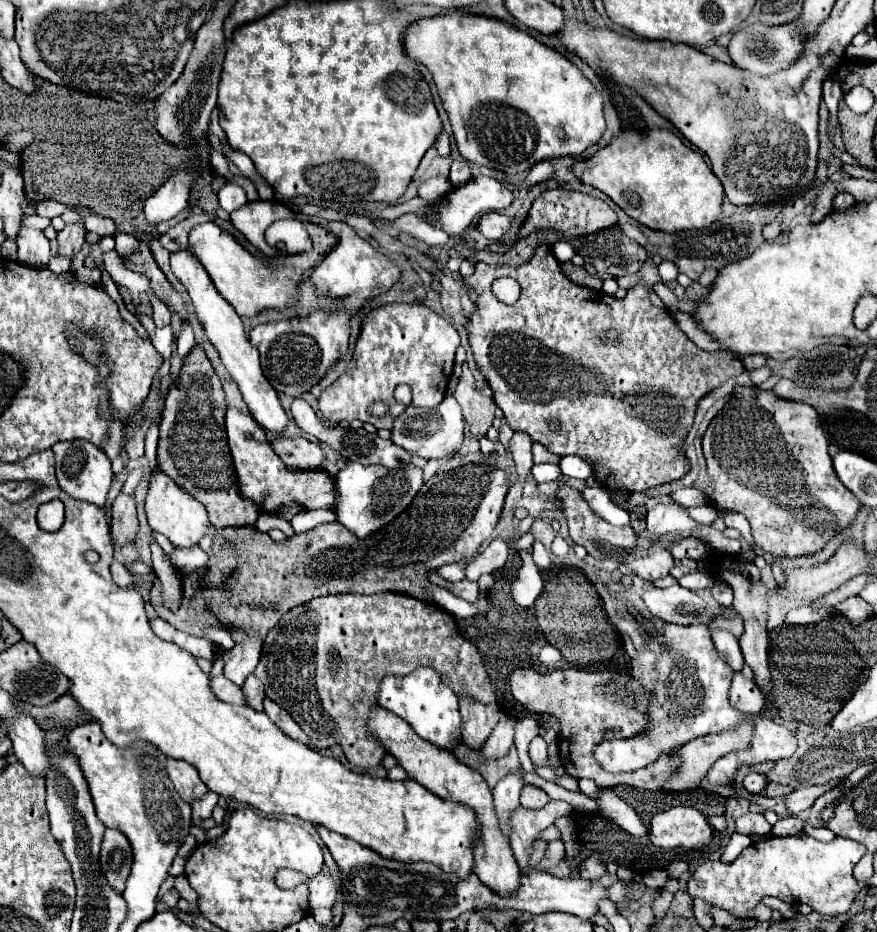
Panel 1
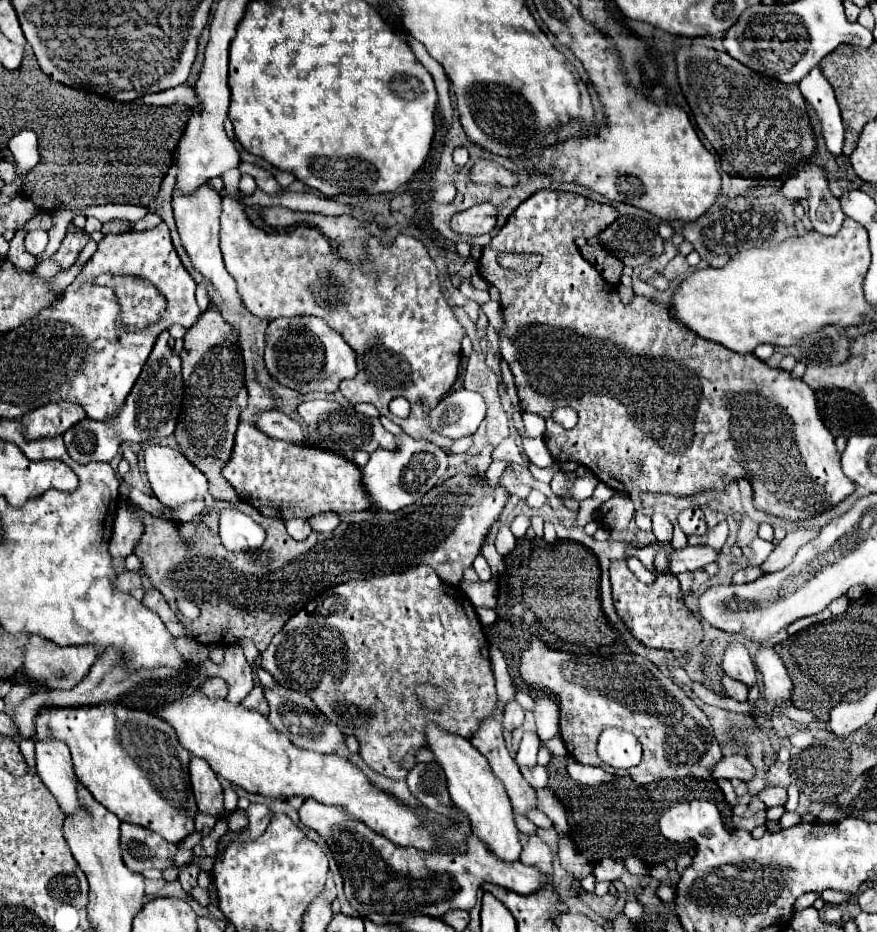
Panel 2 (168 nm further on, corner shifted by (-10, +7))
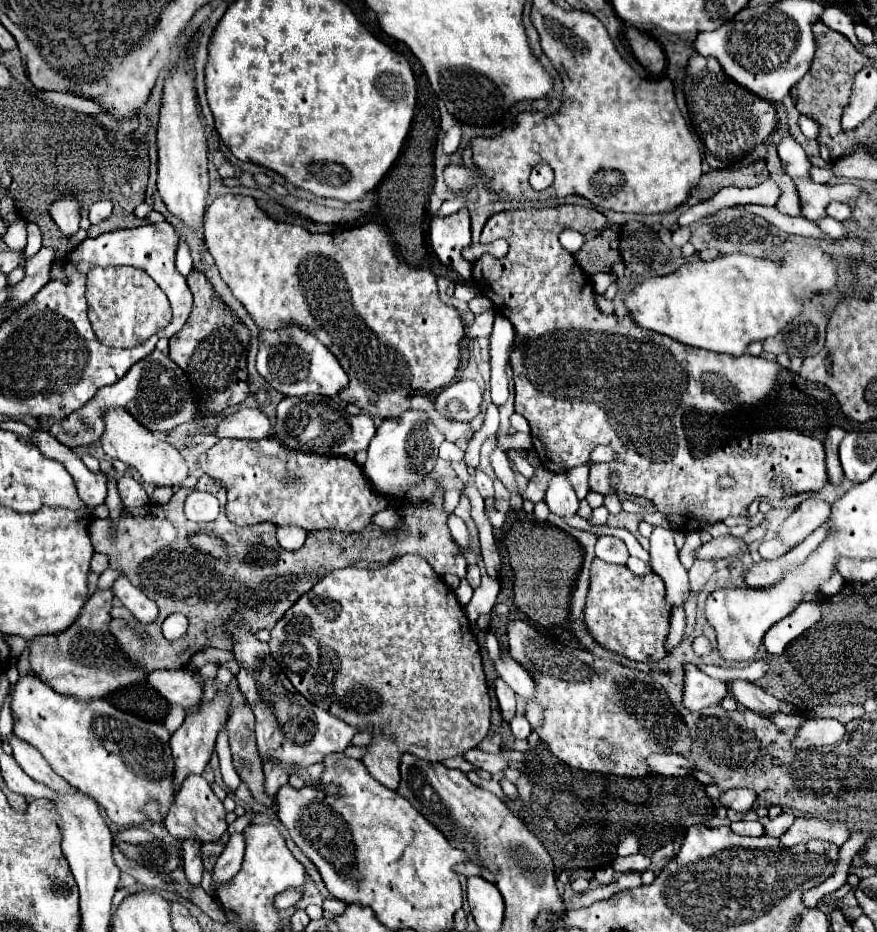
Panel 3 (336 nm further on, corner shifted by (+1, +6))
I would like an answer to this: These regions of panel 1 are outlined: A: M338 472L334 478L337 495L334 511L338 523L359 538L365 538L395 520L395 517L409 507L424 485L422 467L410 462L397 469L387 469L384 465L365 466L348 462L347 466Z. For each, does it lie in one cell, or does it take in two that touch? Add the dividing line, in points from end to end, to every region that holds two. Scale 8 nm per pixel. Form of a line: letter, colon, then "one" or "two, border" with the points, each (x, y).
A: one

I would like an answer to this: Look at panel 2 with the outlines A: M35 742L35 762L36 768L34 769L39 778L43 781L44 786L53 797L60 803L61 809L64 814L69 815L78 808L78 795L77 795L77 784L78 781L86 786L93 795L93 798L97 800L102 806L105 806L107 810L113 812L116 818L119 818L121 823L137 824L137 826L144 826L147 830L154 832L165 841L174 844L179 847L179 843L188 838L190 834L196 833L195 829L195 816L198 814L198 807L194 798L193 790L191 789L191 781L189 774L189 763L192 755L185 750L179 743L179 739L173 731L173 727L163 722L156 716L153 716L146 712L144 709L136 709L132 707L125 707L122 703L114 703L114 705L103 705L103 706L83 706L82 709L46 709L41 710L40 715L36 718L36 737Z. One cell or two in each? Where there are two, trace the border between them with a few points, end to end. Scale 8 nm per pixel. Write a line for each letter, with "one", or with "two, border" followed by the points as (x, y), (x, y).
A: two, border (35, 738), (39, 740), (53, 737), (60, 739), (68, 748), (74, 773), (78, 780)

